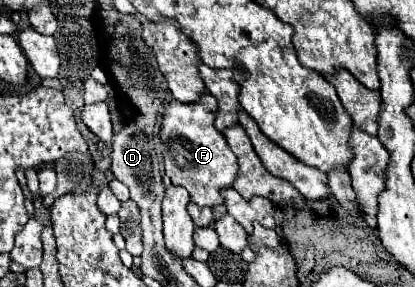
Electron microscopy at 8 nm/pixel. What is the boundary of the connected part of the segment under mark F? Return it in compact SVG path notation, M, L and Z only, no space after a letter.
M202 93L200 101L180 103L170 101L162 113L160 141L164 157L164 173L170 177L172 185L180 185L190 193L190 201L204 207L214 207L224 203L220 189L232 187L238 175L236 155L230 151L224 135L214 127L216 99L210 93Z

